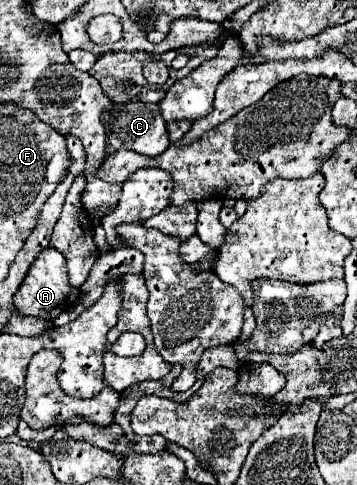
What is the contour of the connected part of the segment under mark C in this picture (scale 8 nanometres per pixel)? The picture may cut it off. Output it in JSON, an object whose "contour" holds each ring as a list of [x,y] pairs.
{"contour":[[[128,101],[128,103],[122,103],[122,105],[114,105],[114,111],[108,115],[108,121],[106,121],[106,131],[108,131],[108,143],[116,151],[118,149],[132,149],[136,153],[156,157],[170,145],[166,121],[162,119],[156,103]]]}

